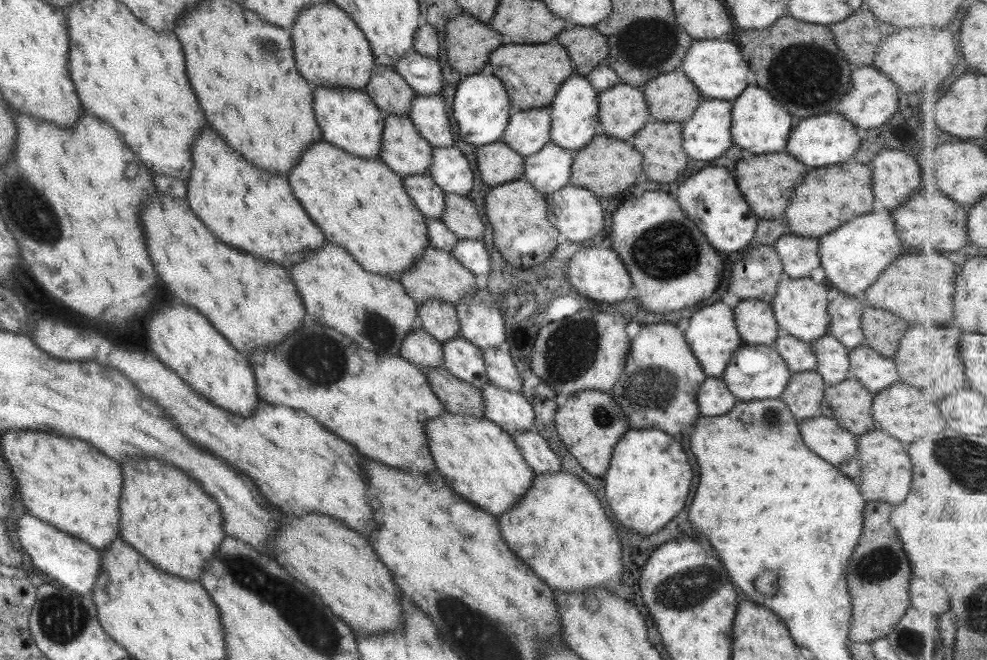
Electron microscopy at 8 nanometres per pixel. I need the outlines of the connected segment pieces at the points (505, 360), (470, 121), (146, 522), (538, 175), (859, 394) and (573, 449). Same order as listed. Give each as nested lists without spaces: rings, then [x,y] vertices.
[[[501,346],[483,350],[482,357],[488,382],[507,392],[520,392],[522,380],[511,362],[511,356],[503,352]]]
[[[479,73],[461,77],[455,88],[452,110],[457,122],[458,138],[479,147],[500,140],[513,106],[509,103],[503,84],[495,76],[483,76]]]
[[[127,460],[121,470],[123,490],[119,498],[118,536],[157,570],[198,580],[223,540],[221,514],[215,502],[191,478],[183,476],[183,472],[155,460]]]
[[[549,142],[545,143],[539,152],[523,157],[523,177],[535,190],[540,193],[551,194],[569,183],[571,176],[571,162],[575,152],[567,150]]]
[[[846,378],[833,386],[825,386],[821,398],[821,414],[835,419],[851,434],[865,434],[873,430],[871,400],[873,394],[853,378]]]
[[[581,390],[566,398],[554,416],[554,427],[565,448],[575,457],[581,468],[591,476],[603,477],[615,443],[628,429],[627,417],[615,404],[609,392]]]

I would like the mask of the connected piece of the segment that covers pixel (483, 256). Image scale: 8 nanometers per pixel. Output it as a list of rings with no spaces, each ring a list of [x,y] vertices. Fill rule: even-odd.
[[[458,239],[451,249],[452,258],[475,277],[489,272],[489,256],[482,241]]]

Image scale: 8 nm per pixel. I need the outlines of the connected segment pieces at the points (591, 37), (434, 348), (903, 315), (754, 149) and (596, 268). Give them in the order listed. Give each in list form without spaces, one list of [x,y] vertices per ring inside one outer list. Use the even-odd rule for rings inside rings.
[[[593,27],[571,28],[559,34],[561,44],[569,52],[571,64],[575,66],[578,75],[585,76],[594,66],[604,63],[607,56],[607,41]],[[579,64],[579,70],[577,70]]]
[[[417,326],[411,332],[407,332],[407,336],[403,336],[399,356],[418,369],[437,368],[443,365],[441,343]]]
[[[909,251],[907,254],[904,252],[899,256],[899,260],[886,266],[887,270],[879,274],[877,282],[873,282],[865,290],[868,306],[881,308],[881,310],[893,310],[894,315],[909,325],[913,324],[913,320],[915,324],[927,324],[927,322],[933,322],[933,324],[939,322],[941,326],[956,324],[953,318],[955,316],[955,282],[960,262],[957,264],[955,260],[953,264],[951,260],[955,258],[949,254],[941,256],[941,254],[929,254],[929,252],[921,254],[915,251],[915,256],[909,256]]]
[[[747,86],[737,98],[731,100],[730,128],[733,144],[749,154],[781,152],[789,136],[789,114],[765,90]]]
[[[583,248],[579,250],[567,266],[567,282],[577,290],[577,294],[599,302],[619,302],[627,295],[631,286],[629,273],[612,248]]]

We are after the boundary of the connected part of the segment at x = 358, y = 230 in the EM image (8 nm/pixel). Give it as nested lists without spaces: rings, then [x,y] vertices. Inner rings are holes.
[[[317,142],[303,152],[303,158],[299,159],[299,164],[293,166],[287,178],[295,198],[299,200],[307,216],[319,226],[325,240],[341,246],[349,256],[355,258],[355,262],[363,270],[398,280],[401,272],[405,272],[421,259],[425,246],[429,243],[425,217],[403,190],[401,178],[380,159],[359,158],[355,154],[347,154],[345,150],[333,148],[327,142]]]

